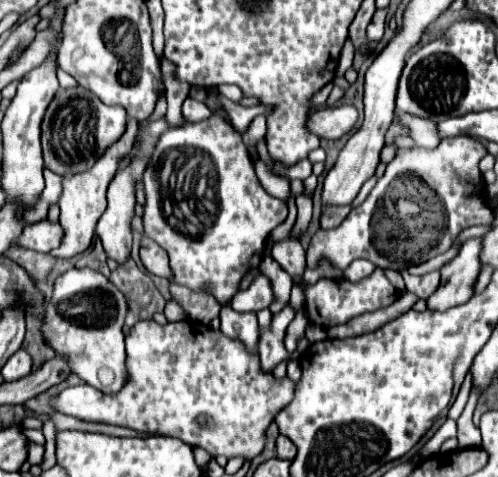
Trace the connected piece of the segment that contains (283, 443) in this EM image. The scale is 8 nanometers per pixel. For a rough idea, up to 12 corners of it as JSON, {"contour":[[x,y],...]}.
{"contour":[[278,436],[276,456],[294,460],[296,446]]}

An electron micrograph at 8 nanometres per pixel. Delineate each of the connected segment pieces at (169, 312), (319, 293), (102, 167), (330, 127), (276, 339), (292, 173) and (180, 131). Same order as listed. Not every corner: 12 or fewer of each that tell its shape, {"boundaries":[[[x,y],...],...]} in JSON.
{"boundaries":[[[168,302],[164,308],[168,322],[186,320],[182,306]],[[376,268],[358,282],[304,284],[309,321],[324,328],[386,308],[398,290]],[[138,120],[88,172],[64,178],[58,200],[62,244],[72,258],[90,246],[118,160]],[[318,108],[306,128],[318,138],[344,136],[354,126],[356,108]],[[290,306],[272,316],[260,330],[262,370],[270,372],[278,362],[290,358],[284,334],[292,320]],[[302,160],[292,168],[274,164],[274,172],[286,178],[306,180],[312,162]],[[218,116],[164,132],[142,182],[170,282],[220,304],[288,216]]]}

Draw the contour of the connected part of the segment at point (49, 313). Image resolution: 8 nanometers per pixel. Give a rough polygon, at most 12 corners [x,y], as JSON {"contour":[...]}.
{"contour":[[92,268],[56,278],[42,338],[86,384],[126,380],[124,294]]}

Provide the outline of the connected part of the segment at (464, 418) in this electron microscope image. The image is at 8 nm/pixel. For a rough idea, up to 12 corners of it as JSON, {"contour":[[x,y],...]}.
{"contour":[[478,396],[466,402],[458,422],[458,448],[480,448],[480,430],[472,424]]}

